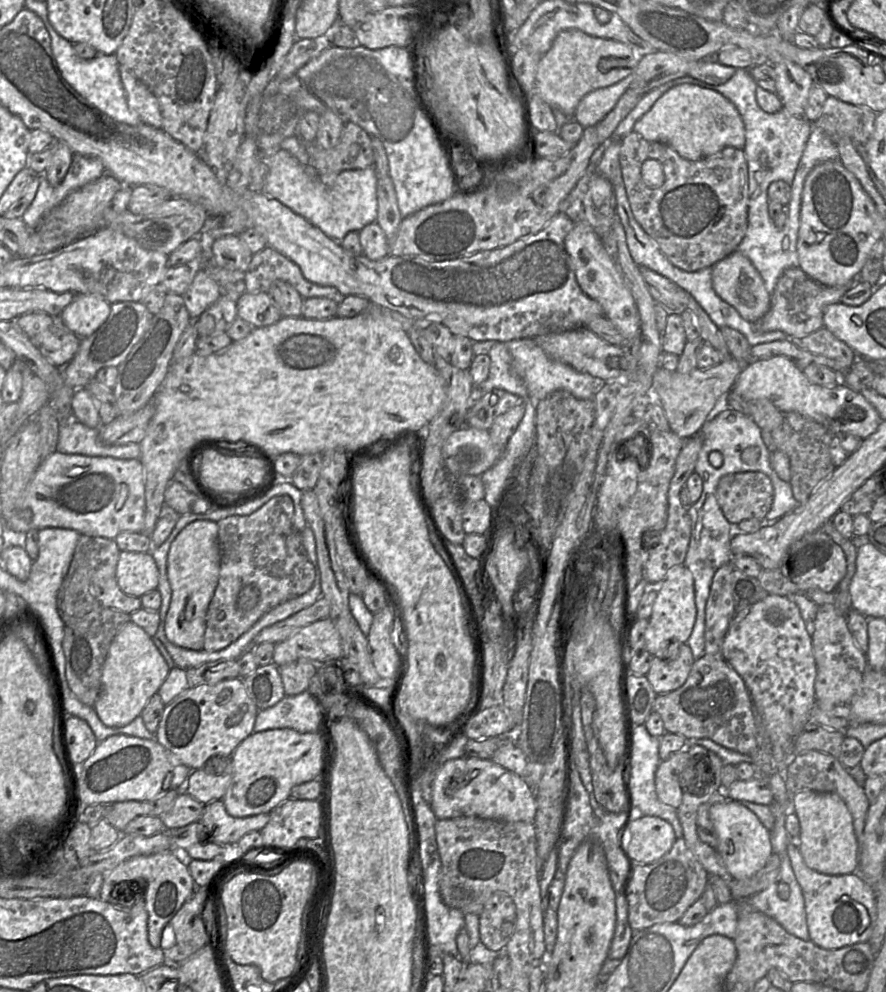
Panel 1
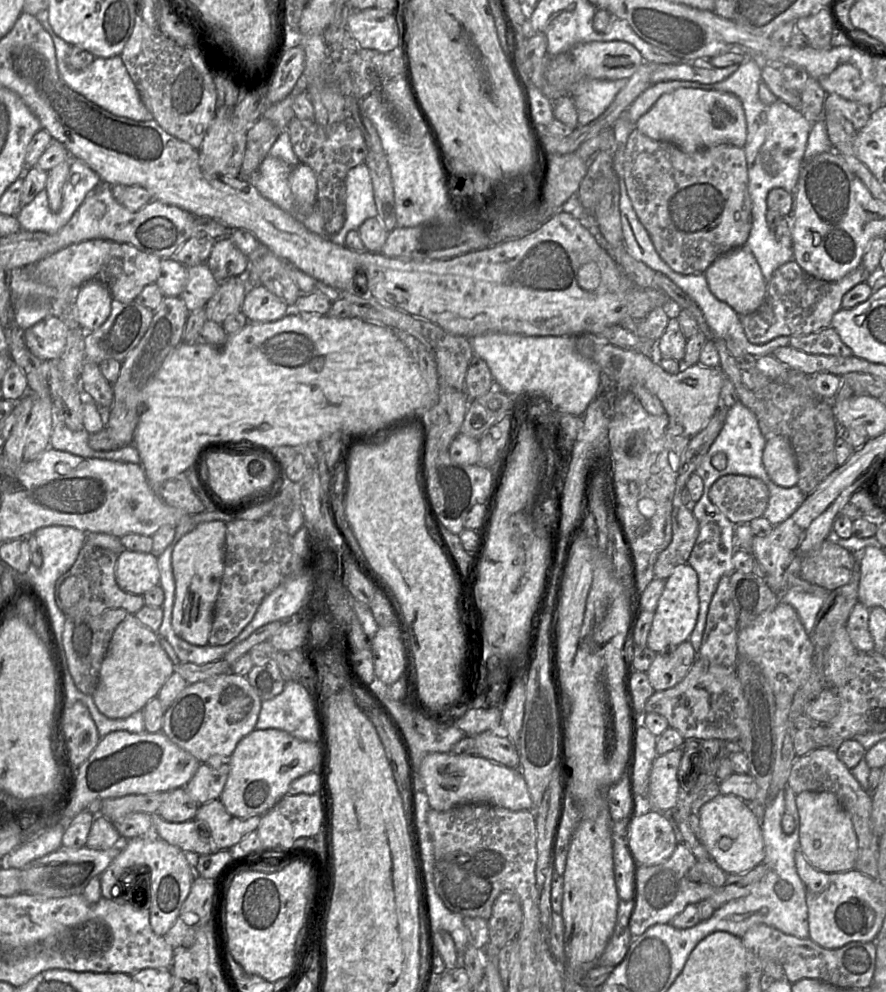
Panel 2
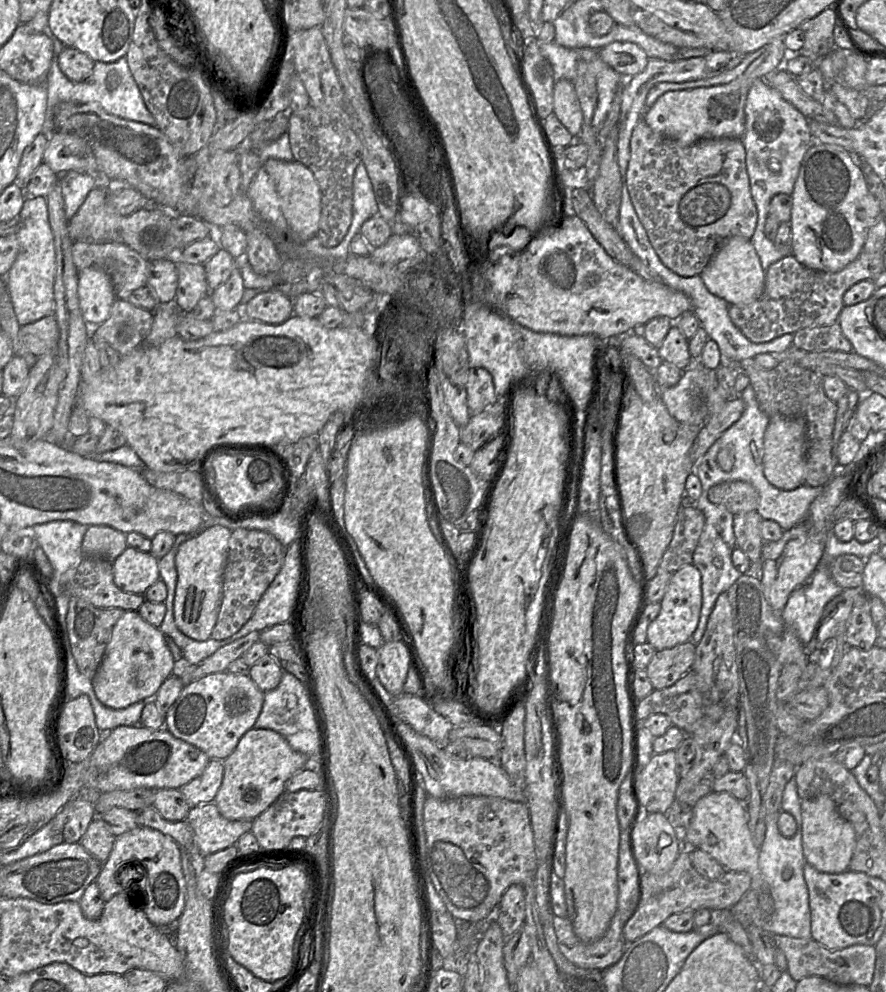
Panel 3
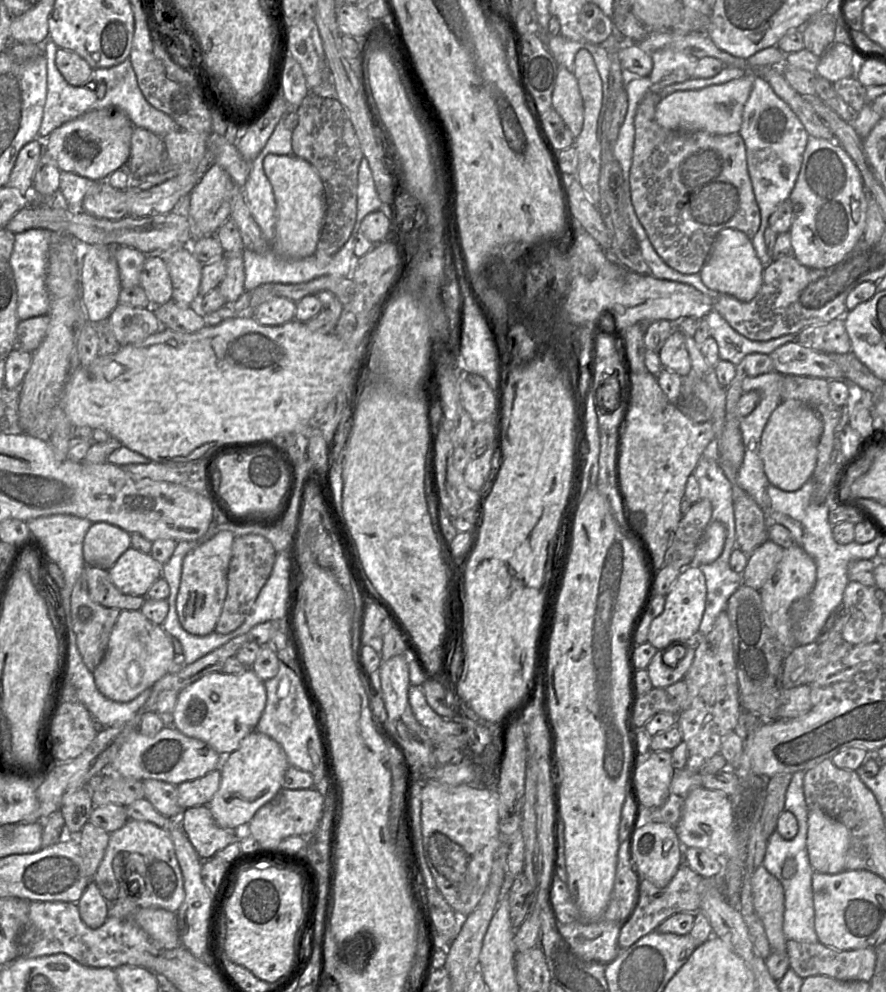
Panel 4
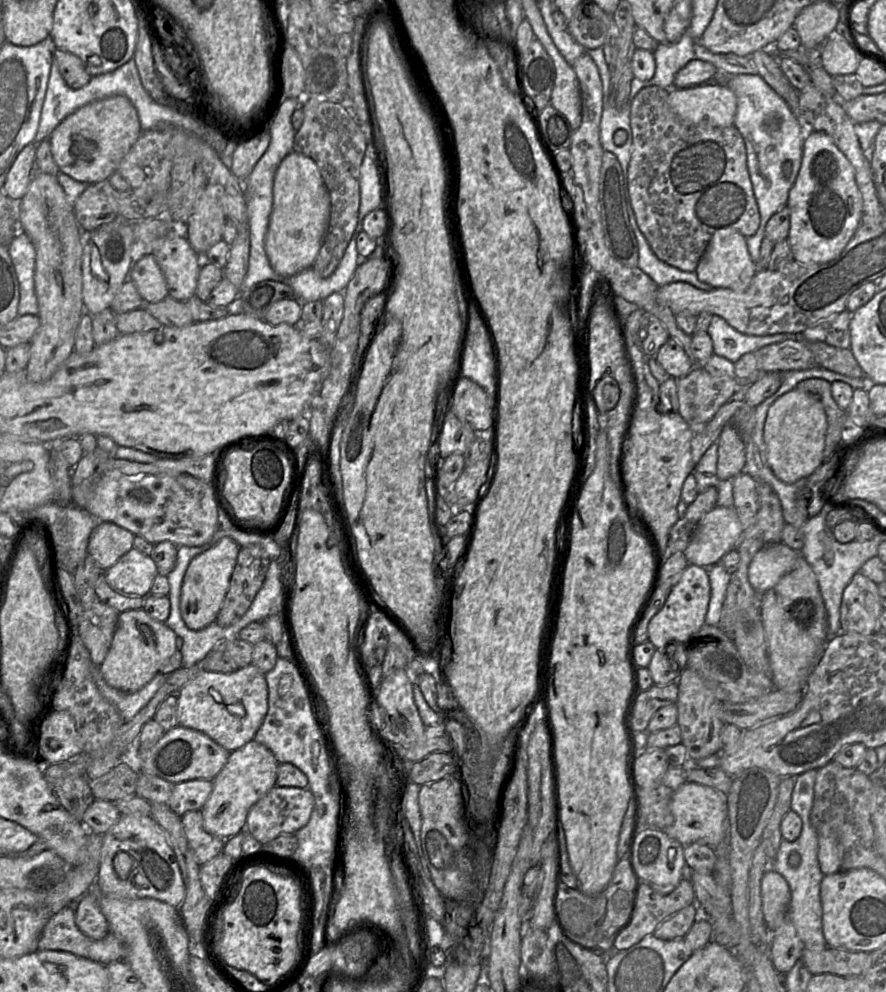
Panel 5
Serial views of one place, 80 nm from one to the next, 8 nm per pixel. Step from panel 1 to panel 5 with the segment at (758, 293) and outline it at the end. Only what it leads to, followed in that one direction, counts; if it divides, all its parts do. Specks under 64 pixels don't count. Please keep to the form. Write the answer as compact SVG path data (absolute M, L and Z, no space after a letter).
M720 230L713 234L695 271L701 282L713 288L744 291L756 275L755 262L751 259L746 237L735 230Z

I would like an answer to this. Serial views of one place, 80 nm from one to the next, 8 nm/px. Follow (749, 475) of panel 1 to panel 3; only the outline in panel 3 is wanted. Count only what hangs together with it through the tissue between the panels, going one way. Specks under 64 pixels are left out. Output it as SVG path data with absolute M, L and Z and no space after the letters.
M741 480L719 483L710 488L709 500L723 505L733 515L757 510L758 491L748 482Z

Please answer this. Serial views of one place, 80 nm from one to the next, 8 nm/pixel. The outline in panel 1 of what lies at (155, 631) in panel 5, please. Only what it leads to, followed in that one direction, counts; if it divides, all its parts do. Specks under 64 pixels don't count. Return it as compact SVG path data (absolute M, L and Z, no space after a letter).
M127 622L114 637L102 670L101 689L94 709L104 725L120 728L141 715L150 698L158 693L170 668L143 628Z

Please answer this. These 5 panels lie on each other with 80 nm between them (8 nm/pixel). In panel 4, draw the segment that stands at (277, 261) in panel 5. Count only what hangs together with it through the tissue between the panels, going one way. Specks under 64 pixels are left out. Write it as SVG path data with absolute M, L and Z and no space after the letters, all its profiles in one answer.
M268 155L264 159L263 168L277 204L273 251L294 259L315 254L326 213L324 186L317 171L309 162L295 155Z

